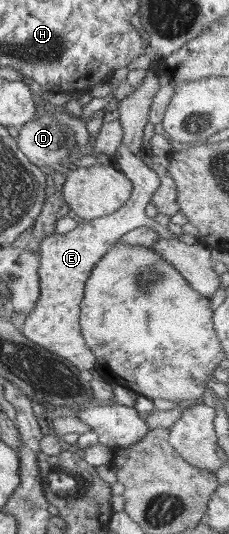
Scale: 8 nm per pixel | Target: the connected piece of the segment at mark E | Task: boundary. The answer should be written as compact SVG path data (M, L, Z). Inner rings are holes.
M154 67L147 69L145 80L139 88L126 99L116 101L120 112L120 123L125 132L123 142L119 145L117 167L132 182L132 191L127 202L113 214L101 218L91 219L86 223L78 224L73 230L66 233L54 233L42 238L39 245L40 297L34 309L26 316L25 325L21 330L23 336L49 352L69 360L80 371L89 371L96 364L93 352L87 347L80 328L80 304L84 297L86 280L93 267L109 252L109 249L123 234L130 230L147 226L158 233L159 238L179 239L189 245L197 242L197 237L182 233L177 235L153 218L145 215L145 208L153 193L159 188L159 176L141 157L140 149L148 138L146 131L150 125L150 106L158 89L158 76Z

